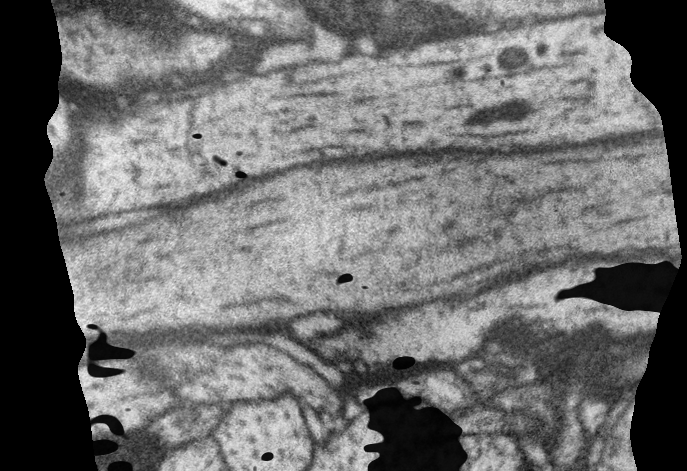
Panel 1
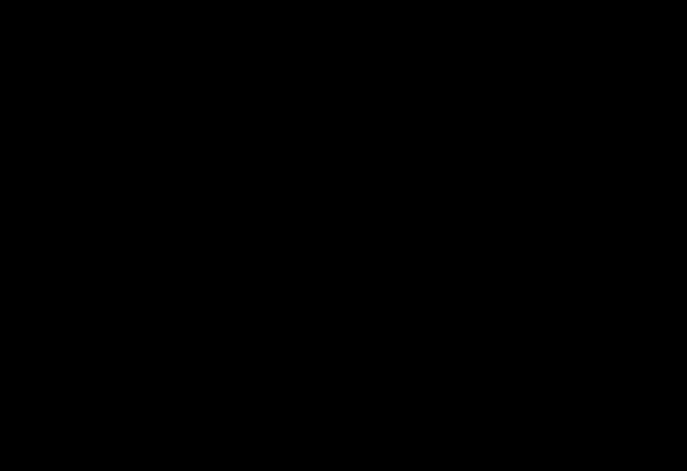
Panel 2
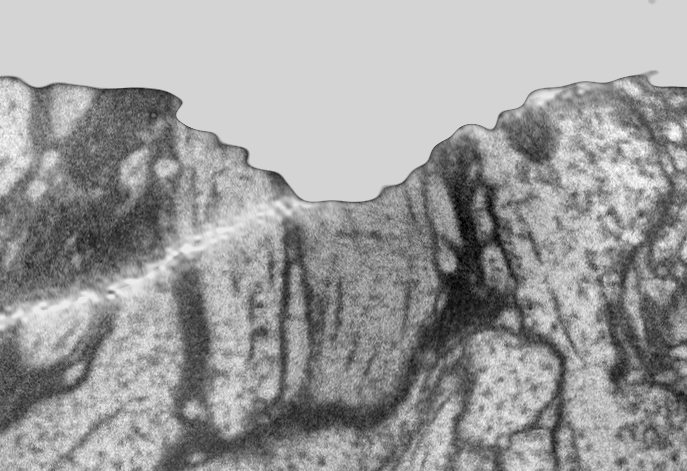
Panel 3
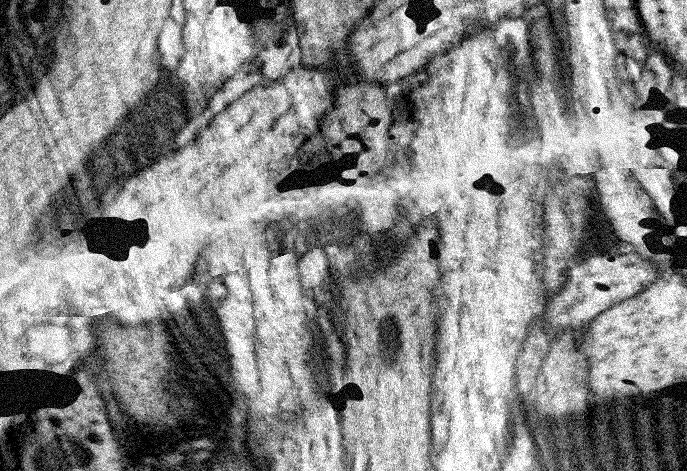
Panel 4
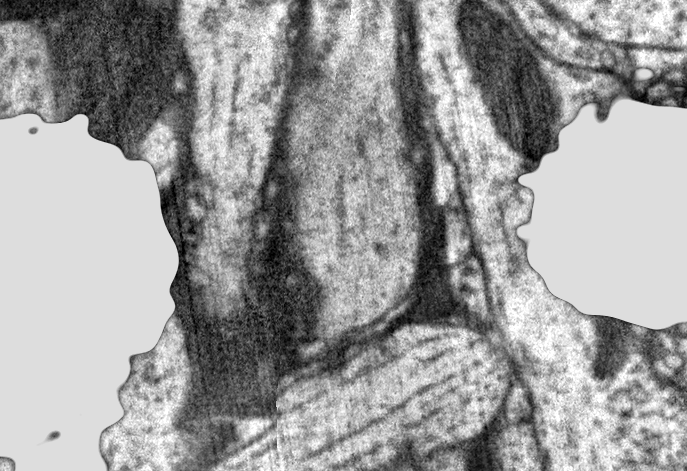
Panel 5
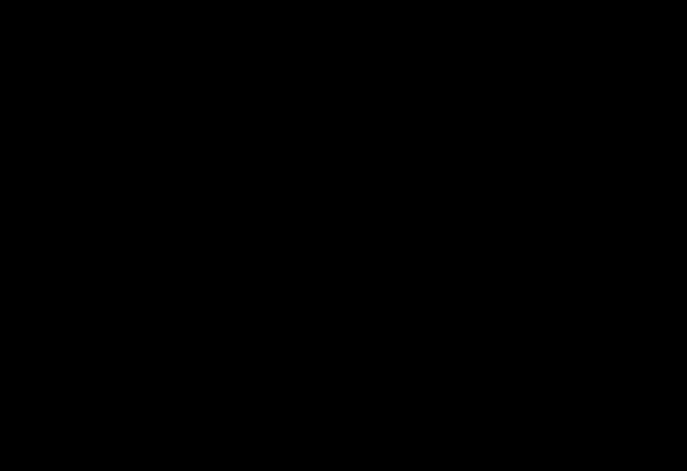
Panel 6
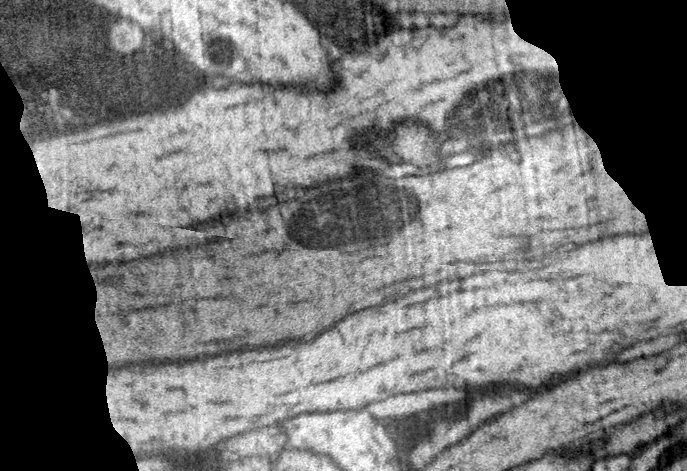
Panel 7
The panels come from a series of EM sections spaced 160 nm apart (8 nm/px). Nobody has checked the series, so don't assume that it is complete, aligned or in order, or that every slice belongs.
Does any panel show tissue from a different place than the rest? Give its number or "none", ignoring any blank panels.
none

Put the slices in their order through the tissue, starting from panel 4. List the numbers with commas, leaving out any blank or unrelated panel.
4, 7, 1, 3, 5

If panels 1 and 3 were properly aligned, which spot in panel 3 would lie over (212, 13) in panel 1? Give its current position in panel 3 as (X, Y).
(114, 312)

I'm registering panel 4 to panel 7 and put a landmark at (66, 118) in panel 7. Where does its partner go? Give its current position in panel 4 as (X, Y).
(196, 468)

